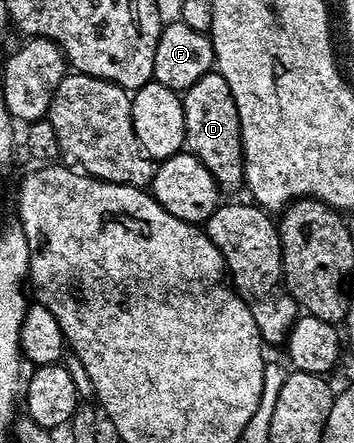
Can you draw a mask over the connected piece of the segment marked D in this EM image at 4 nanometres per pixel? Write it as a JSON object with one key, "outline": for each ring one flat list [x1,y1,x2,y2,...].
{"outline":[[213,69,208,71,190,89,183,92,184,104,184,141,187,150,216,178,216,186,225,192,238,188,244,181,244,150,242,133,238,121,238,109,230,93,230,85]]}

